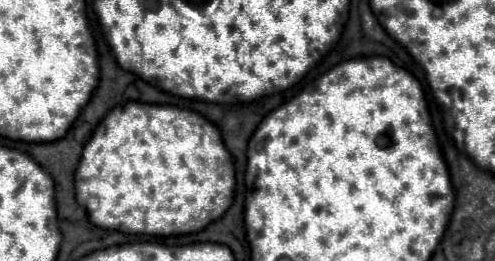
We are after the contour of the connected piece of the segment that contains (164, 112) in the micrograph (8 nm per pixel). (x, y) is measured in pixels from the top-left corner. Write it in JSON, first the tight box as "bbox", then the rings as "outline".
{"bbox":[75,100,233,236],"outline":[[[135,100],[115,106],[99,122],[91,140],[83,148],[83,156],[75,172],[77,202],[89,212],[89,220],[95,226],[125,234],[171,236],[197,232],[225,214],[233,202],[233,188],[233,160],[223,144],[219,128],[213,122],[191,110],[143,104]]]}

